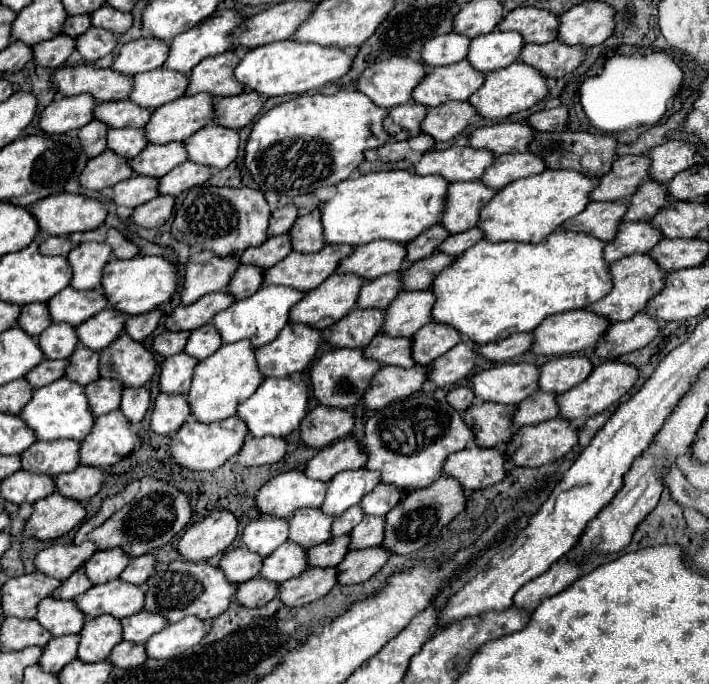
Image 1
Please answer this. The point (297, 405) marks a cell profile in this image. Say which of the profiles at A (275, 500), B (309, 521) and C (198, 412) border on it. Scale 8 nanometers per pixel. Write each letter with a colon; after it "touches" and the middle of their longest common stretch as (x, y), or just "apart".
A: apart
B: apart
C: touches (248, 397)

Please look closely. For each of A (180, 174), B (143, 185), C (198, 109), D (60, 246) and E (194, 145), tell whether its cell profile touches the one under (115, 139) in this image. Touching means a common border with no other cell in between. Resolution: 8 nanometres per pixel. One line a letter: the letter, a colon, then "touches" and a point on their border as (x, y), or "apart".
A: apart
B: apart
C: touches (144, 136)
D: apart
E: apart

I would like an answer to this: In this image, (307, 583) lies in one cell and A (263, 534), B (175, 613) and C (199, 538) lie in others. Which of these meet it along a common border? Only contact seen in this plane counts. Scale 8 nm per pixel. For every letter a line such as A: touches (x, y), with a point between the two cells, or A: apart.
A: apart
B: apart
C: apart

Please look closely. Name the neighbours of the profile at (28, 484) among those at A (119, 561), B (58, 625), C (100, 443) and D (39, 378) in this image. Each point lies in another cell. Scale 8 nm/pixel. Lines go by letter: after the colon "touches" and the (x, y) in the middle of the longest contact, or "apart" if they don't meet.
A: apart
B: apart
C: apart
D: apart

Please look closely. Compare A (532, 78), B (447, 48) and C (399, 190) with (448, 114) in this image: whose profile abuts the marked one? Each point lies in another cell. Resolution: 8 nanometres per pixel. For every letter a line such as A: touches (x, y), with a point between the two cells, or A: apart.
A: touches (472, 107)
B: apart
C: apart

